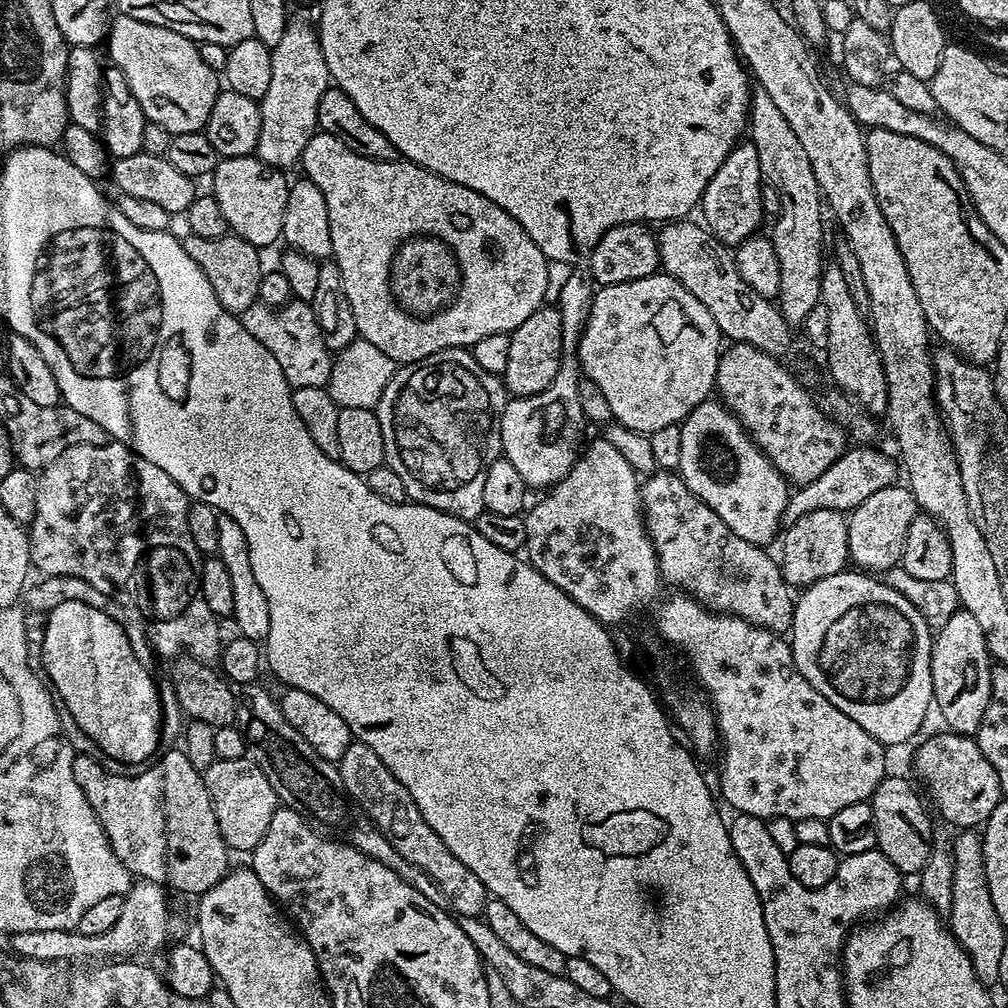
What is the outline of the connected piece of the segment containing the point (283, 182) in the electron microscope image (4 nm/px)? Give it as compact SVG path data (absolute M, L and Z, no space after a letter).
M225 156L216 163L210 177L210 194L222 206L231 235L240 236L261 250L282 237L282 214L286 214L289 178L279 168L262 162L259 156Z

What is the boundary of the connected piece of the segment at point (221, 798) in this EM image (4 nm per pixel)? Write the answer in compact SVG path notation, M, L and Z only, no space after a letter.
M252 758L216 759L210 767L203 769L202 775L222 838L233 853L251 854L262 842L262 838L266 838L270 818L274 818L278 807L270 778L266 778L263 768Z

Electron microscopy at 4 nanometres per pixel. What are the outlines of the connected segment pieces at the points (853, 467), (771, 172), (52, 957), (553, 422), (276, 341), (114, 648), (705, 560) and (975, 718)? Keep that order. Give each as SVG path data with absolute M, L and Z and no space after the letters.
M876 446L849 447L814 482L797 487L789 495L782 522L785 525L792 524L811 510L830 509L850 514L855 508L862 506L862 502L866 502L870 494L878 494L878 490L886 490L897 483L898 464L893 457L892 460L886 453L879 452Z
M759 87L750 96L750 143L758 150L761 177L767 187L769 184L772 187L769 189L781 198L776 225L770 231L774 254L778 254L778 266L782 269L778 307L789 325L800 326L806 314L820 303L820 283L826 263L824 216L820 213L822 197L818 178L814 178L814 166L810 166L802 142L798 142L790 122L786 122L770 94Z
M137 879L132 889L124 896L122 914L118 922L106 930L106 934L82 934L75 930L26 930L14 932L7 937L8 944L15 955L24 960L43 960L45 962L57 962L56 960L84 960L87 956L104 956L100 958L136 958L139 952L155 954L169 943L168 935L172 932L172 912L168 909L168 896L164 885L155 884L149 880Z
M587 265L573 267L569 281L562 286L556 301L562 321L558 374L554 382L546 386L546 390L527 397L523 401L524 408L505 407L500 419L500 451L503 459L509 460L518 469L518 474L522 474L522 482L532 490L547 490L566 478L582 451L586 419L578 396L578 386L583 375L579 350L581 335L593 308L595 289L596 283Z
M289 299L289 304L281 308L271 308L265 302L250 306L250 310L242 313L246 330L274 354L278 366L282 366L282 374L286 374L293 389L298 387L322 387L327 389L328 379L332 373L333 357L324 341L324 332L318 326L318 318L314 314L311 303Z
M62 602L54 606L54 610L47 613L46 617L40 660L44 663L43 675L51 691L58 697L63 711L72 715L73 722L110 759L125 760L128 764L146 759L160 740L160 692L148 673L149 665L135 656L123 626L114 618L83 602Z
M657 470L643 481L640 490L640 502L644 509L644 525L648 527L648 537L656 548L656 557L660 567L660 575L665 585L673 584L673 589L687 594L705 608L712 609L717 614L737 616L751 624L759 624L762 628L771 628L777 634L784 634L792 627L792 610L794 607L793 589L784 581L779 563L767 556L765 549L758 544L746 542L746 538L738 538L706 506L688 489L675 471Z
M958 610L956 613L947 619L946 626L935 629L934 639L932 641L932 699L934 701L935 711L940 711L940 716L945 720L947 727L951 731L959 732L961 734L975 734L978 726L982 722L982 714L986 714L986 706L990 706L990 678L992 677L992 670L994 661L988 655L988 647L986 646L986 638L982 638L982 629L978 626L978 622L974 618L974 614Z

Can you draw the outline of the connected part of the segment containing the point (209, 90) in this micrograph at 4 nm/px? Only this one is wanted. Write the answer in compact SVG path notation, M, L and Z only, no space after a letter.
M120 14L111 21L106 45L106 56L114 63L115 71L124 75L124 81L130 86L130 94L142 106L145 121L162 126L167 132L198 132L207 129L210 110L214 110L214 102L222 90L222 80L217 72L210 70L206 62L202 62L197 41L186 38L166 26L154 26L150 22L142 22L138 18Z

